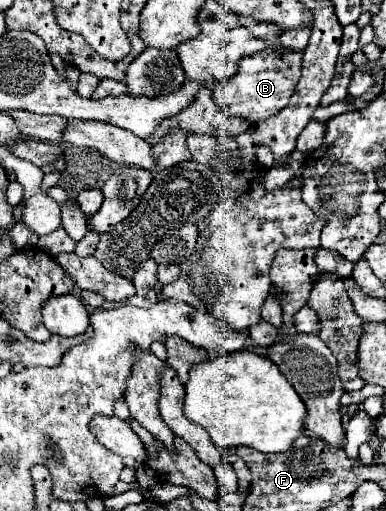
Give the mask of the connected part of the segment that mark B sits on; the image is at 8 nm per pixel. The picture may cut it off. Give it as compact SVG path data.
M240 18L240 24L248 26L254 36L264 38L276 50L264 50L242 58L236 76L222 82L222 84L216 84L216 88L212 90L212 96L228 116L242 116L242 118L248 118L252 124L256 124L258 120L264 120L264 118L276 114L278 110L282 110L288 104L288 100L294 94L294 88L301 77L303 54L282 48L278 44L278 36L283 30L273 24L254 18Z

